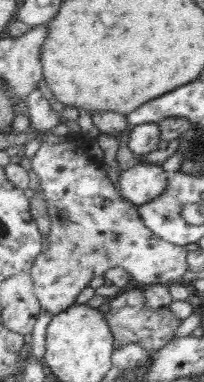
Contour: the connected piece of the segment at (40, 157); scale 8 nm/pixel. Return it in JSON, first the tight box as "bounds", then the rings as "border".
{"bounds":[30,142,188,314],"border":[[[43,142],[30,159],[37,174],[51,221],[49,246],[35,258],[30,274],[34,294],[48,314],[65,311],[89,285],[93,277],[108,269],[123,267],[139,286],[169,285],[188,270],[185,246],[175,245],[155,235],[140,218],[138,207],[117,193],[113,181],[99,171],[99,164],[85,155],[87,143]]]}

